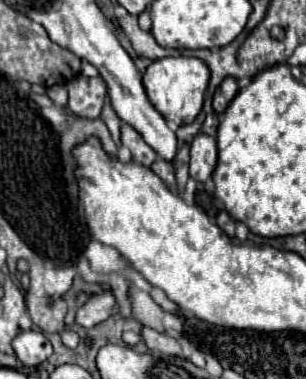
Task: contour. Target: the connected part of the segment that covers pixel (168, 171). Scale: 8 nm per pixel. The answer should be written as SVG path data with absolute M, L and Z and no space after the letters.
M158 159L154 165L152 165L152 171L162 179L162 181L166 181L172 189L176 187L176 177L174 177L174 167L168 163L168 161L162 161L162 159Z

